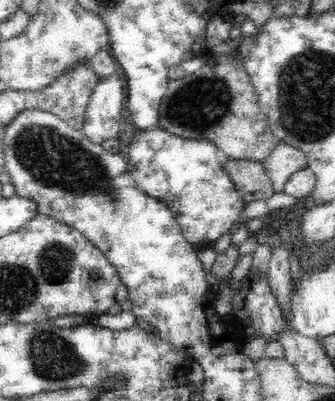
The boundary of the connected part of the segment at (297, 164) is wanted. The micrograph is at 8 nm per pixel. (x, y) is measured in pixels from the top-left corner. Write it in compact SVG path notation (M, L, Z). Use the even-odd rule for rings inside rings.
M283 141L273 147L271 155L262 163L265 163L264 168L276 193L284 192L284 186L289 182L291 175L308 167L305 152Z

